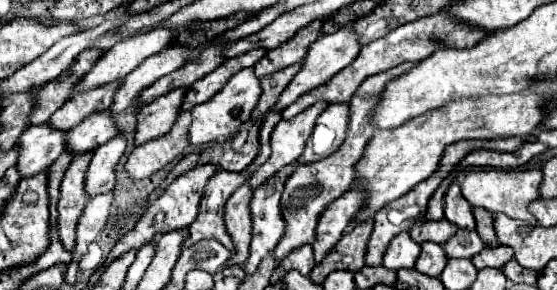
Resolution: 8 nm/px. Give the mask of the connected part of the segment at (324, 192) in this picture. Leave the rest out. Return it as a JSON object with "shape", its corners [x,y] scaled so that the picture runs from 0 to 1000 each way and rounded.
{"shape":[[[724,217],[716,231],[706,231],[702,245],[688,245],[688,259],[666,259],[666,272],[655,272],[627,348],[627,369],[630,369],[627,452],[623,452],[623,472],[612,493],[612,507],[598,534],[591,534],[576,555],[533,569],[530,590],[515,610],[512,652],[504,672],[512,803],[501,824],[497,852],[490,859],[494,900],[504,900],[515,872],[522,872],[526,859],[533,859],[540,845],[558,845],[566,824],[569,755],[573,755],[580,714],[587,714],[587,700],[594,700],[598,686],[605,686],[612,666],[619,666],[623,652],[630,652],[637,638],[637,562],[641,562],[641,548],[648,548],[652,507],[655,507],[659,479],[670,466],[666,424],[659,424],[659,397],[666,397],[666,369],[673,369],[673,355],[680,341],[680,314],[688,314],[688,300],[702,272],[709,272],[709,259],[724,259],[724,245],[734,245],[738,231],[741,231],[741,217]]]}

